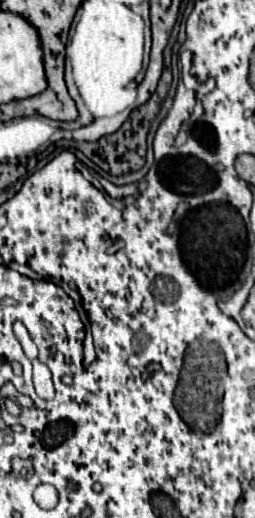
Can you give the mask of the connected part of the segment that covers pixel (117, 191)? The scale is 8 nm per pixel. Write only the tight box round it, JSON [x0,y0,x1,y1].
[98,176,133,198]

